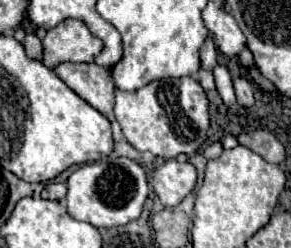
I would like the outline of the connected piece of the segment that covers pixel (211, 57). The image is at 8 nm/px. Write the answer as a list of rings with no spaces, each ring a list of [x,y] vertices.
[[[209,36],[209,40],[205,40],[203,48],[201,48],[201,68],[211,72],[217,64],[217,50],[215,50],[215,44],[213,44],[213,38]]]

